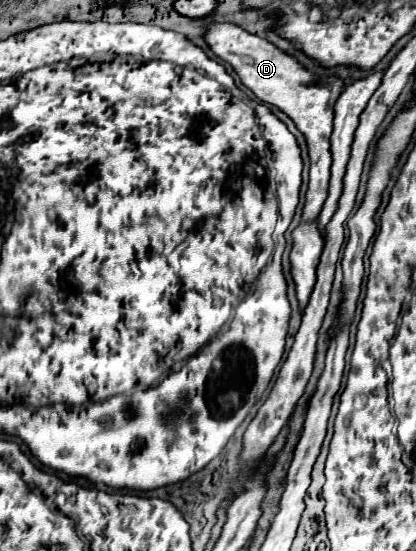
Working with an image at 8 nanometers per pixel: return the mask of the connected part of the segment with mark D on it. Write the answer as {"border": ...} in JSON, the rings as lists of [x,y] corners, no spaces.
{"border":[[[211,21],[205,25],[203,39],[217,57],[227,61],[235,69],[241,83],[249,87],[259,101],[279,107],[285,115],[289,115],[295,121],[297,129],[305,135],[311,157],[311,171],[309,171],[309,189],[303,209],[303,221],[319,217],[329,187],[329,169],[331,169],[329,137],[333,131],[333,105],[343,91],[343,81],[337,77],[315,79],[307,69],[303,69],[297,63],[295,57],[289,57],[269,41],[247,33],[235,23]]]}

